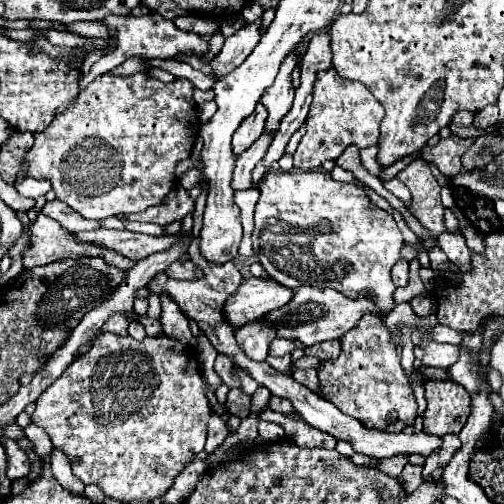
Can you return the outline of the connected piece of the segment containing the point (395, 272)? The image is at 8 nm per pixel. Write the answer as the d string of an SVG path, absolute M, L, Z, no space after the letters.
M400 259L394 269L392 269L392 281L398 285L398 287L404 287L408 283L408 271L410 271L410 263L406 263L404 259Z

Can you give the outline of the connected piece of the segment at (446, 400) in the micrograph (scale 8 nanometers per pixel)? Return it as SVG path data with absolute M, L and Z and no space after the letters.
M428 379L424 387L428 401L428 407L424 411L424 431L438 437L444 437L446 433L460 433L470 415L470 393L456 381L448 379Z

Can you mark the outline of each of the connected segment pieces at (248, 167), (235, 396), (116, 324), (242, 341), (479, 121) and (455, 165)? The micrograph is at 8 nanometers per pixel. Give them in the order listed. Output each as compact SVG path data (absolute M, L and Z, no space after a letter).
M266 131L252 143L252 147L248 147L248 151L244 151L238 159L236 159L236 167L234 167L234 177L232 177L232 189L248 189L252 187L252 169L256 167L256 163L262 159L262 155L266 153L266 147L270 145L270 139L274 135L266 135Z
M230 389L226 405L228 405L230 413L234 413L242 419L248 417L248 413L250 413L250 397L246 393L242 393L240 389Z
M112 315L112 317L108 319L108 323L106 323L98 333L110 331L110 333L116 333L116 335L126 335L126 333L128 333L126 327L128 327L128 319L126 319L126 317L122 317L122 315Z
M250 323L234 331L238 347L246 353L246 357L254 361L266 361L268 347L274 339L274 331L266 323Z
M490 105L490 107L484 107L482 111L478 111L474 115L474 127L476 129L486 129L490 125L494 125L498 121L498 107L496 105Z
M452 135L448 139L440 139L434 149L424 147L422 159L434 163L446 177L454 177L460 171L460 157L462 153L474 143L474 139L462 139L458 135Z

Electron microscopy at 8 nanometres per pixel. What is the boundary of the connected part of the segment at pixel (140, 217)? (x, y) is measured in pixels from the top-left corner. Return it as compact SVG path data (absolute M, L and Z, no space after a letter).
M176 185L174 191L170 191L170 197L166 197L166 203L160 203L160 207L150 207L144 213L126 217L134 221L154 221L164 227L172 221L182 221L192 211L194 211L194 199L190 197L188 191L184 191L184 187Z

